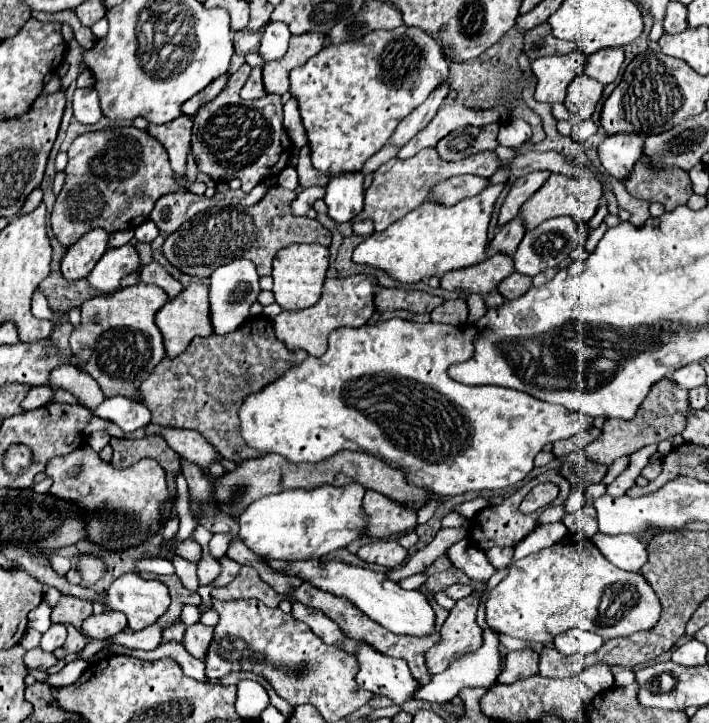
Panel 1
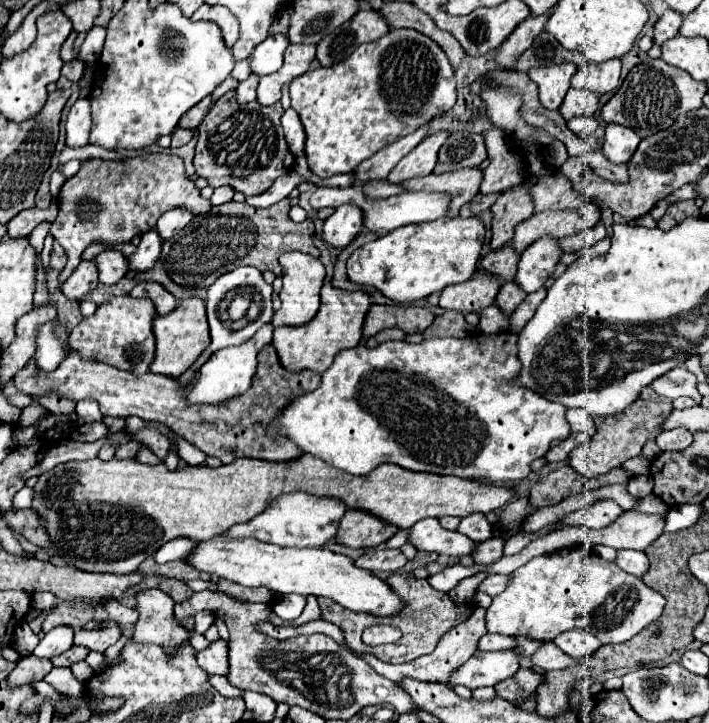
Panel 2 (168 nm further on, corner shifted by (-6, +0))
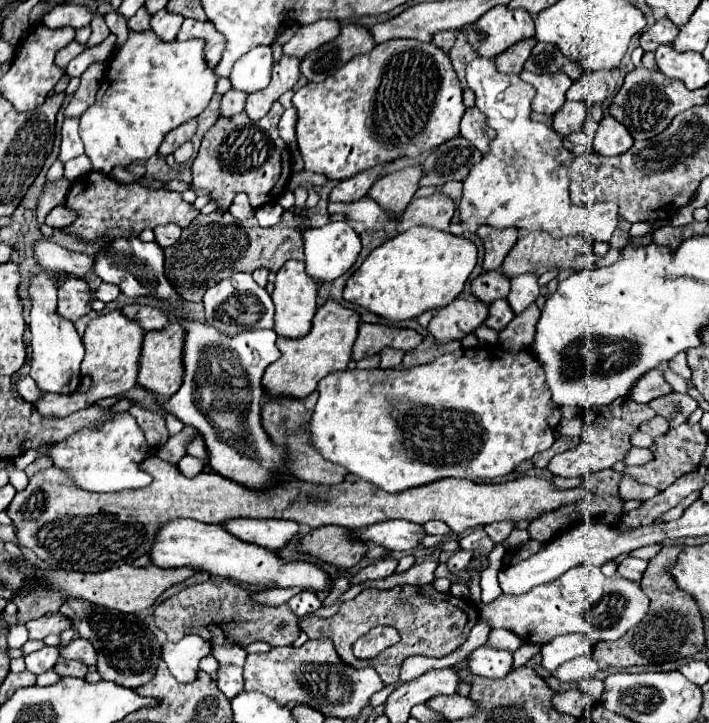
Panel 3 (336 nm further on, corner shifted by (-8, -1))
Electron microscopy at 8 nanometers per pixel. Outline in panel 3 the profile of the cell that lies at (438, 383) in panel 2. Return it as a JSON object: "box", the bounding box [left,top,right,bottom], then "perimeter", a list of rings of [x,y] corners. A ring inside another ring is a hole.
{"box":[311,345,561,495],"perimeter":[[[499,345],[463,349],[459,355],[445,353],[433,363],[409,369],[335,371],[321,379],[317,391],[319,401],[311,419],[315,449],[393,495],[447,477],[477,481],[509,475],[521,461],[555,443],[555,429],[561,421],[539,361],[529,351],[511,355]]]}

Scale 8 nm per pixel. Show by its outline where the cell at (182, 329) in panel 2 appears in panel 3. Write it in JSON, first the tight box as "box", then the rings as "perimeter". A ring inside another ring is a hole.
{"box":[137,323,183,397],"perimeter":[[[169,323],[163,331],[149,331],[143,339],[143,349],[139,357],[139,375],[137,375],[137,387],[143,387],[151,391],[153,395],[171,397],[179,383],[183,381],[183,363],[181,363],[181,351],[183,349],[183,327],[179,323]]]}

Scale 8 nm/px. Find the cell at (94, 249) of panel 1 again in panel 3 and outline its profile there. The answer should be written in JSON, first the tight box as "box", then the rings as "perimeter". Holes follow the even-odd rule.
{"box":[57,277,93,323],"perimeter":[[[71,277],[63,281],[63,285],[59,285],[57,313],[63,319],[75,323],[77,319],[81,319],[91,311],[91,301],[93,301],[93,293],[87,287],[87,283],[79,277]]]}

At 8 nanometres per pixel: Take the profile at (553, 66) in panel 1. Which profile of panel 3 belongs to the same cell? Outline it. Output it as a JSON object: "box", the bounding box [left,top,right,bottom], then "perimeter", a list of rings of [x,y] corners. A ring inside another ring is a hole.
{"box":[519,71,571,115],"perimeter":[[[521,71],[519,75],[523,81],[535,87],[535,99],[531,103],[531,109],[537,113],[545,115],[555,115],[565,103],[565,93],[571,87],[571,79],[563,73],[553,73],[553,75],[535,75],[529,71]]]}

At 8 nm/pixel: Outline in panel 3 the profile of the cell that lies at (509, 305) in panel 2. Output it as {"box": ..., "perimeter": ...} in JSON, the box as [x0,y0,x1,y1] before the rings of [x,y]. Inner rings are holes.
{"box":[483,299,515,331],"perimeter":[[[499,299],[499,301],[495,301],[495,303],[489,305],[489,315],[487,315],[487,319],[485,319],[483,325],[489,327],[489,329],[495,329],[495,331],[503,331],[513,317],[515,315],[507,307],[507,301],[505,299]]]}

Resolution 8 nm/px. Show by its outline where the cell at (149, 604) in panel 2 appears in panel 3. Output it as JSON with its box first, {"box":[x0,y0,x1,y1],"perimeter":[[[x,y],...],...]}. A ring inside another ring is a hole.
{"box":[163,635,211,683],"perimeter":[[[185,635],[179,643],[163,645],[163,661],[181,683],[193,683],[199,675],[199,661],[211,653],[211,645],[197,635]]]}

